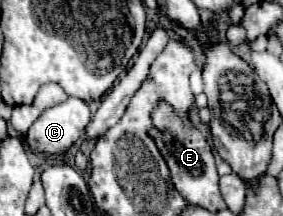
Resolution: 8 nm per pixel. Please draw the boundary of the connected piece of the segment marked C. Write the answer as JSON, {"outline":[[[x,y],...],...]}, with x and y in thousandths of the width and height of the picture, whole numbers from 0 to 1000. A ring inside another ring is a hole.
{"outline":[[[237,454],[230,472],[166,500],[117,565],[88,620],[88,657],[124,704],[223,722],[300,630],[314,556],[314,491],[279,454]]]}

